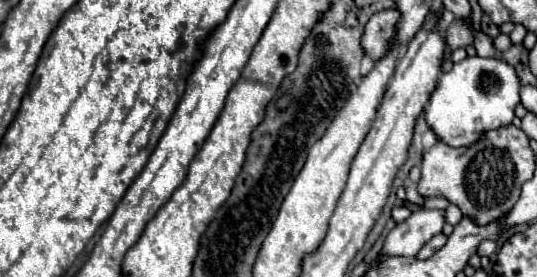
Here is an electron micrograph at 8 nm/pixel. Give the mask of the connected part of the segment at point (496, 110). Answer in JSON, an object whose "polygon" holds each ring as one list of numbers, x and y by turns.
{"polygon":[[466,57,448,73,442,73,426,105,426,121,440,141,450,147,468,147,486,131,512,123,514,107,520,103,520,79,514,67,494,57]]}

